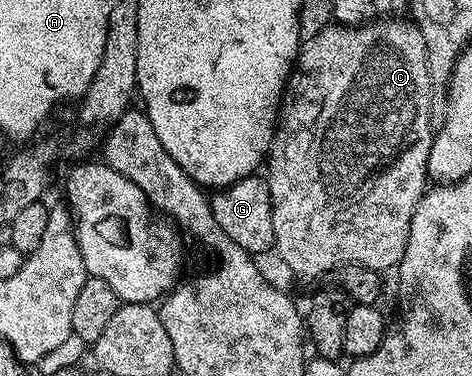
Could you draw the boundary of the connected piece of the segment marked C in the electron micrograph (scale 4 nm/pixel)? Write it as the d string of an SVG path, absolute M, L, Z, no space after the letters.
M374 19L366 21L363 25L343 25L340 23L331 23L327 27L323 27L323 31L319 31L319 35L308 38L302 44L301 52L297 55L297 60L293 66L293 71L289 75L289 81L285 84L285 95L281 102L279 116L277 118L277 127L273 135L273 143L269 147L267 154L267 169L269 165L269 173L267 172L267 180L271 187L271 203L273 204L273 222L275 223L275 243L273 249L275 253L281 256L281 261L294 273L297 277L321 277L324 273L332 274L341 265L362 265L363 267L371 267L378 271L392 270L400 265L403 259L403 251L407 247L407 239L409 238L409 228L411 227L411 219L415 215L415 207L421 201L421 196L427 191L427 182L429 181L429 172L427 171L427 159L431 155L431 143L435 132L435 121L433 125L433 88L435 82L431 74L429 74L429 64L427 63L427 47L425 40L421 34L421 26L412 20L397 21L401 19Z

